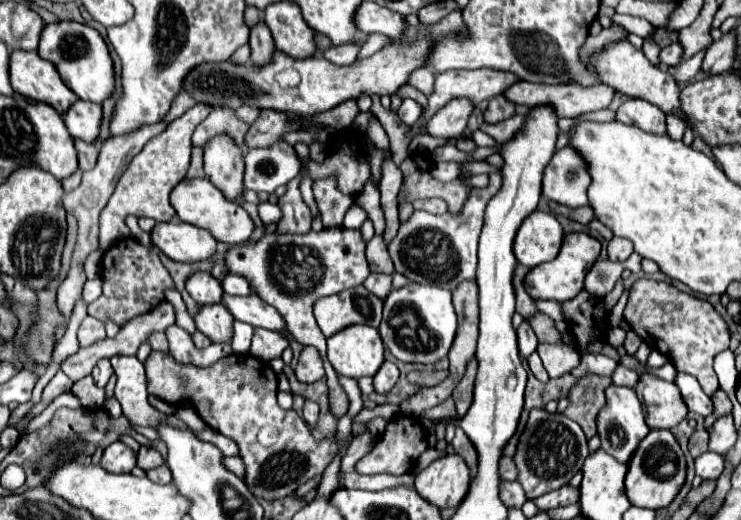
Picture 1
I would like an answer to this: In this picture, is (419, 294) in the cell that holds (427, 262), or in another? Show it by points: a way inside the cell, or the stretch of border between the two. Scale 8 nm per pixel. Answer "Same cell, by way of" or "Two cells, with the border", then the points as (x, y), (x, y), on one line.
Two cells, with the border (409, 282), (437, 285), (441, 288), (446, 288), (453, 292)

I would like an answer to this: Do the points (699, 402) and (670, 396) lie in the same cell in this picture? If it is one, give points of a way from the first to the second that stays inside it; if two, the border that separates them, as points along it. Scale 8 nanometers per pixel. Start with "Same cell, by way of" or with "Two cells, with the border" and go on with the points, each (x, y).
Two cells, with the border (674, 382), (678, 386), (678, 389), (682, 394), (682, 399), (684, 399), (684, 403), (686, 403), (686, 405), (688, 406), (689, 412)

